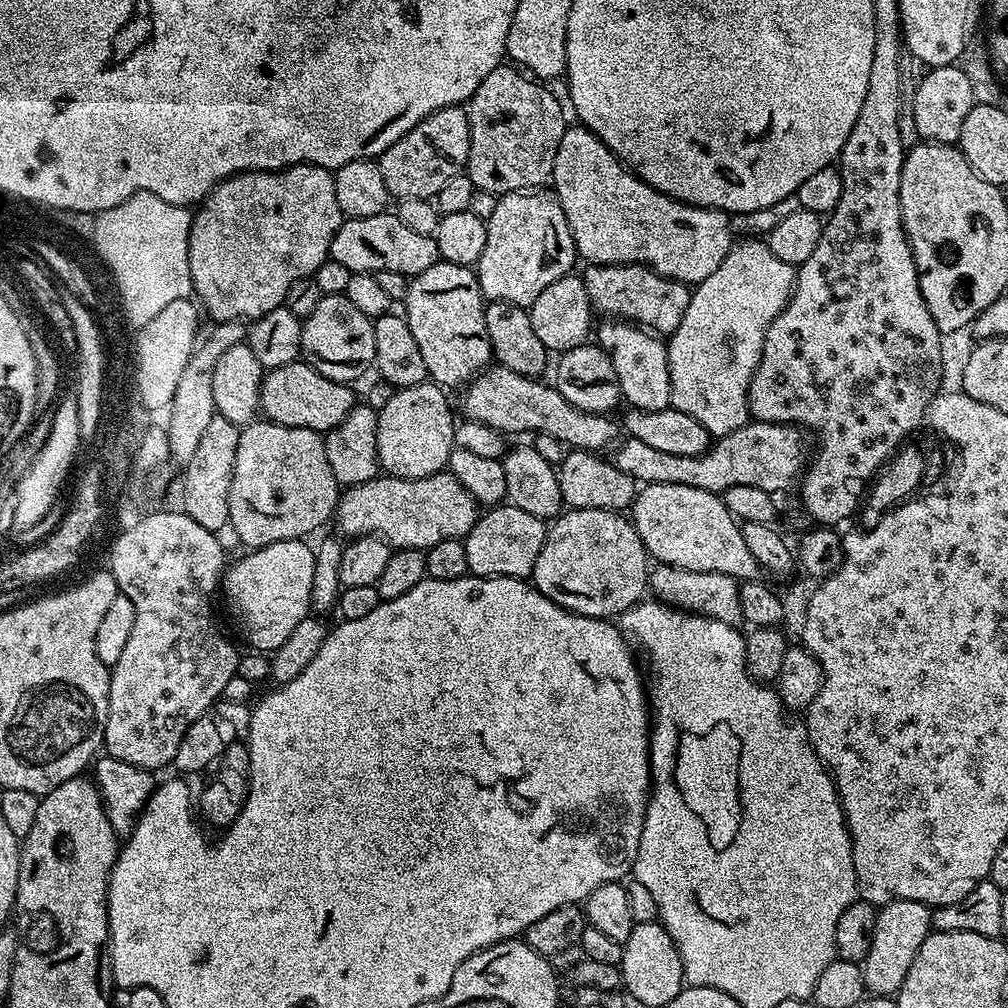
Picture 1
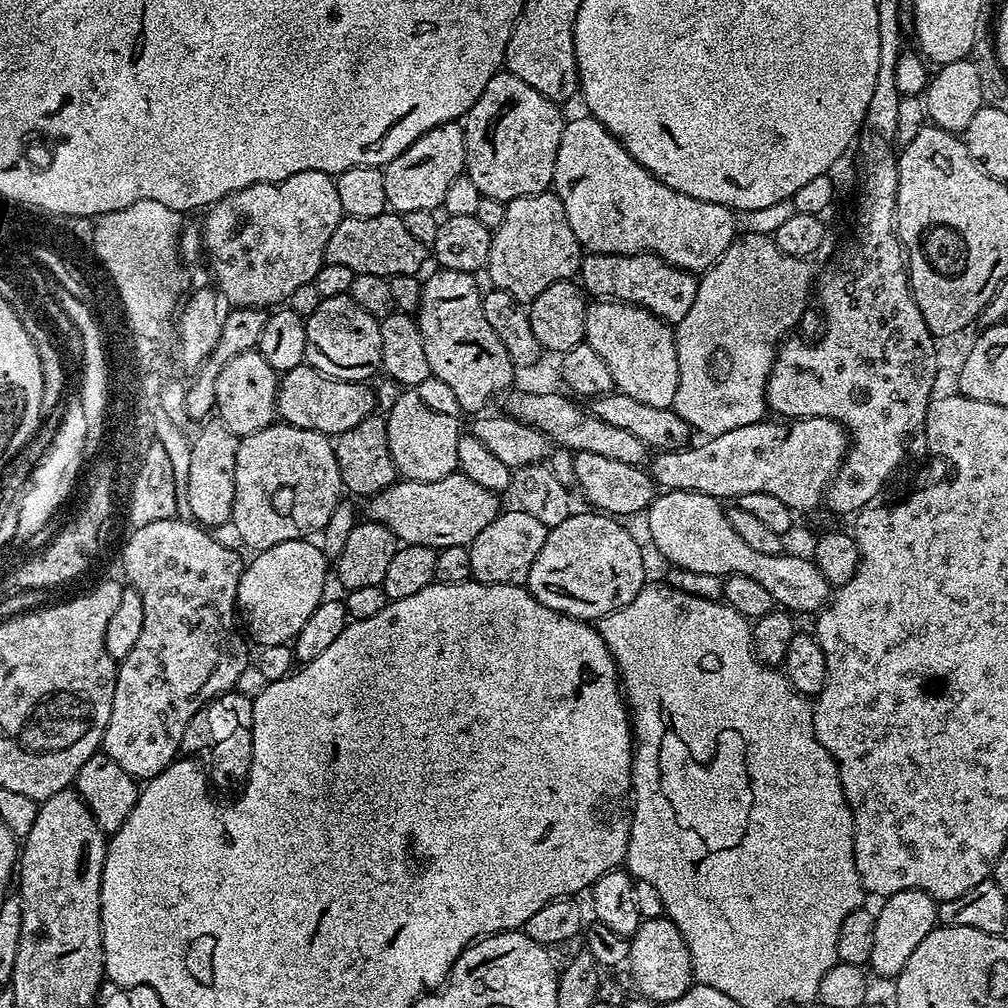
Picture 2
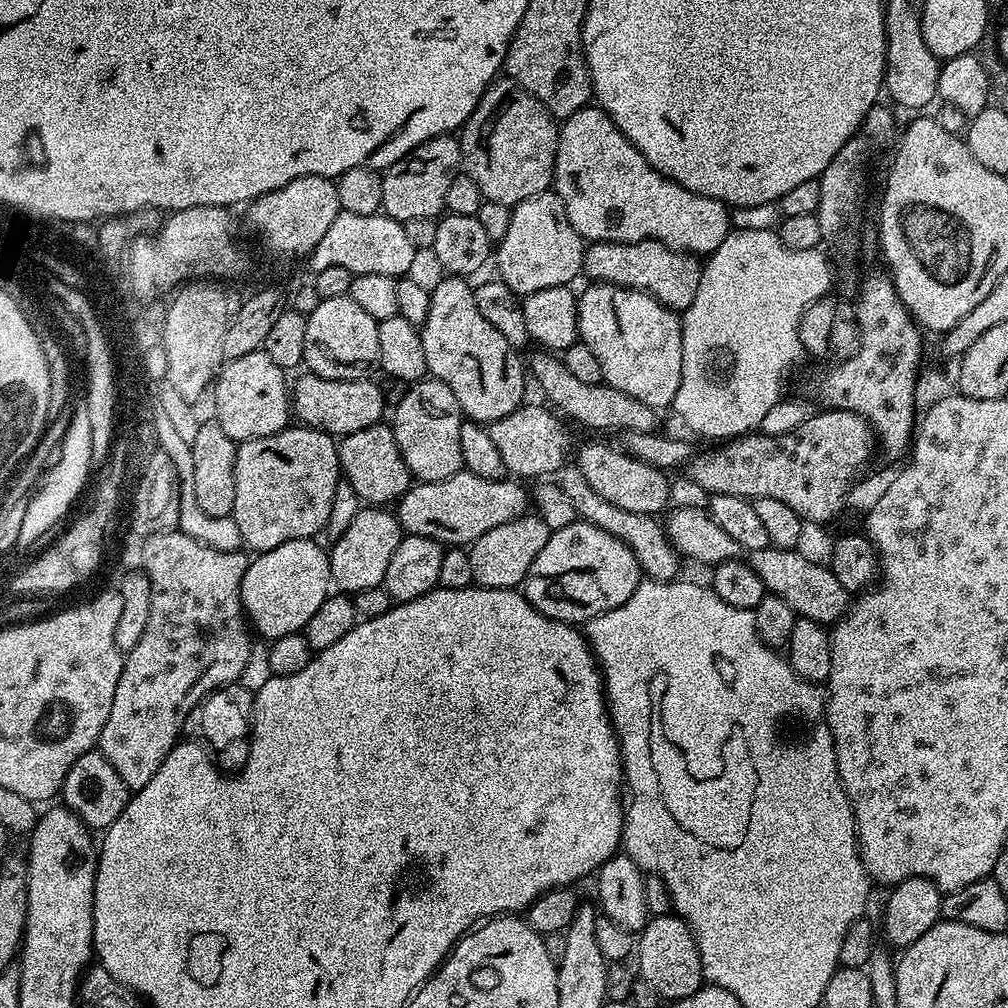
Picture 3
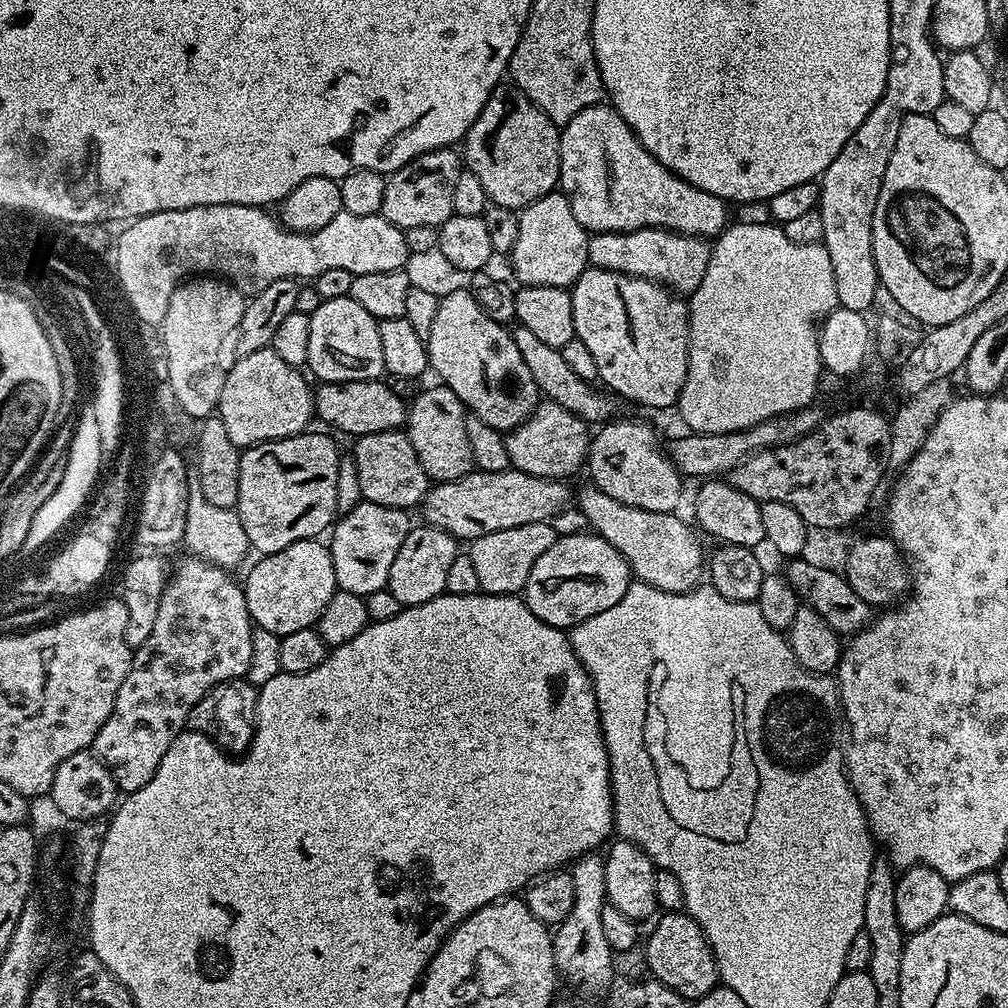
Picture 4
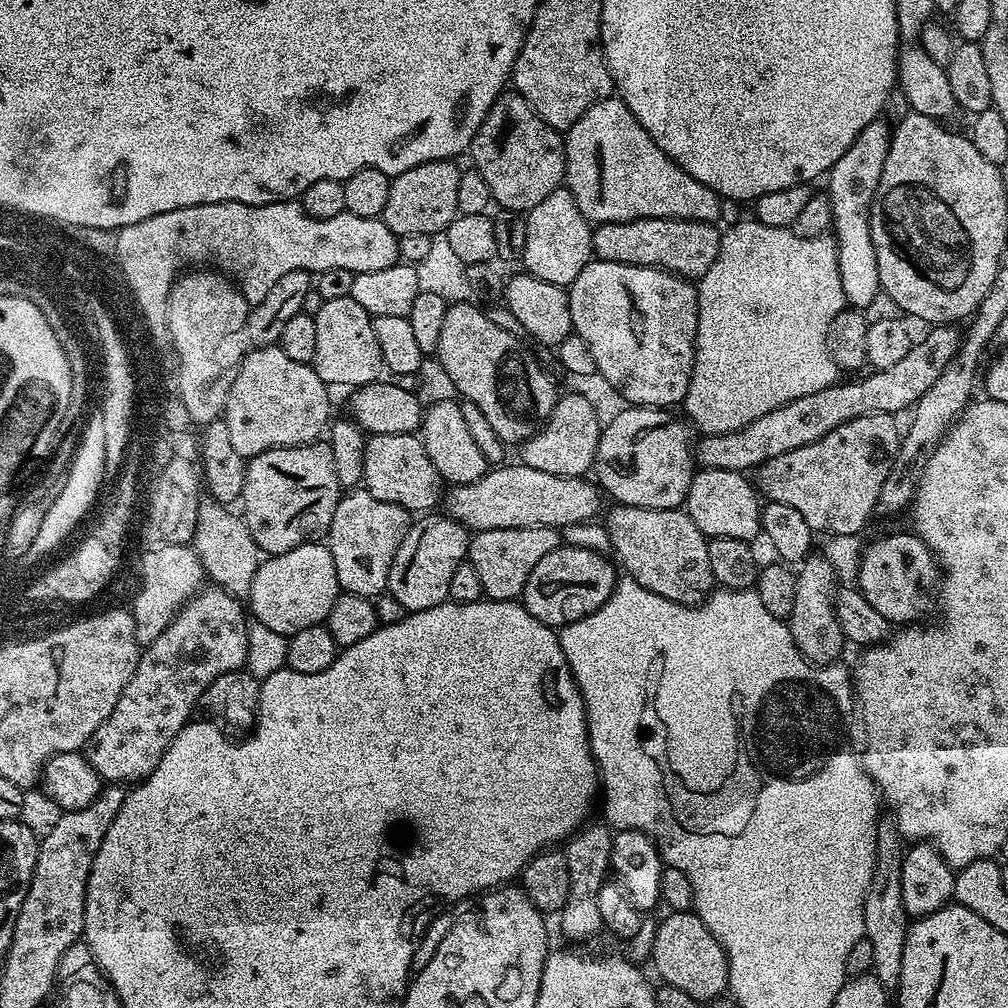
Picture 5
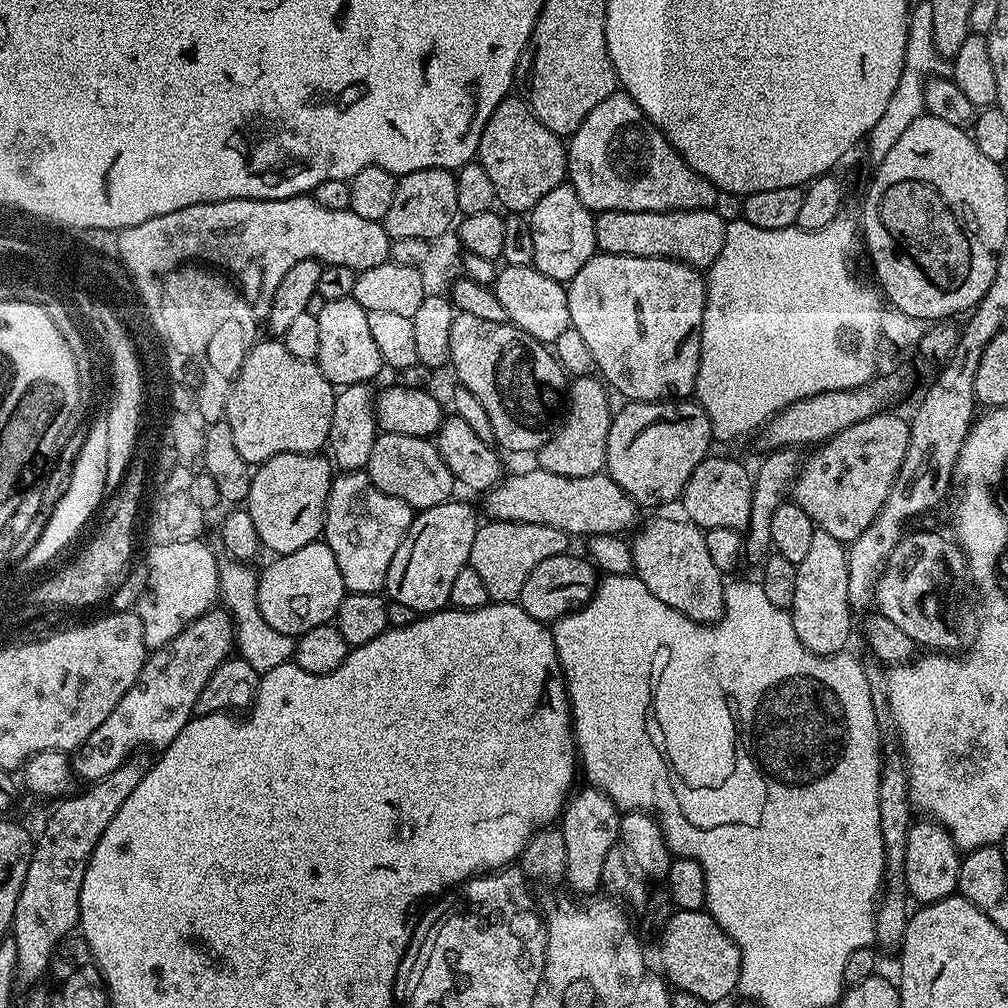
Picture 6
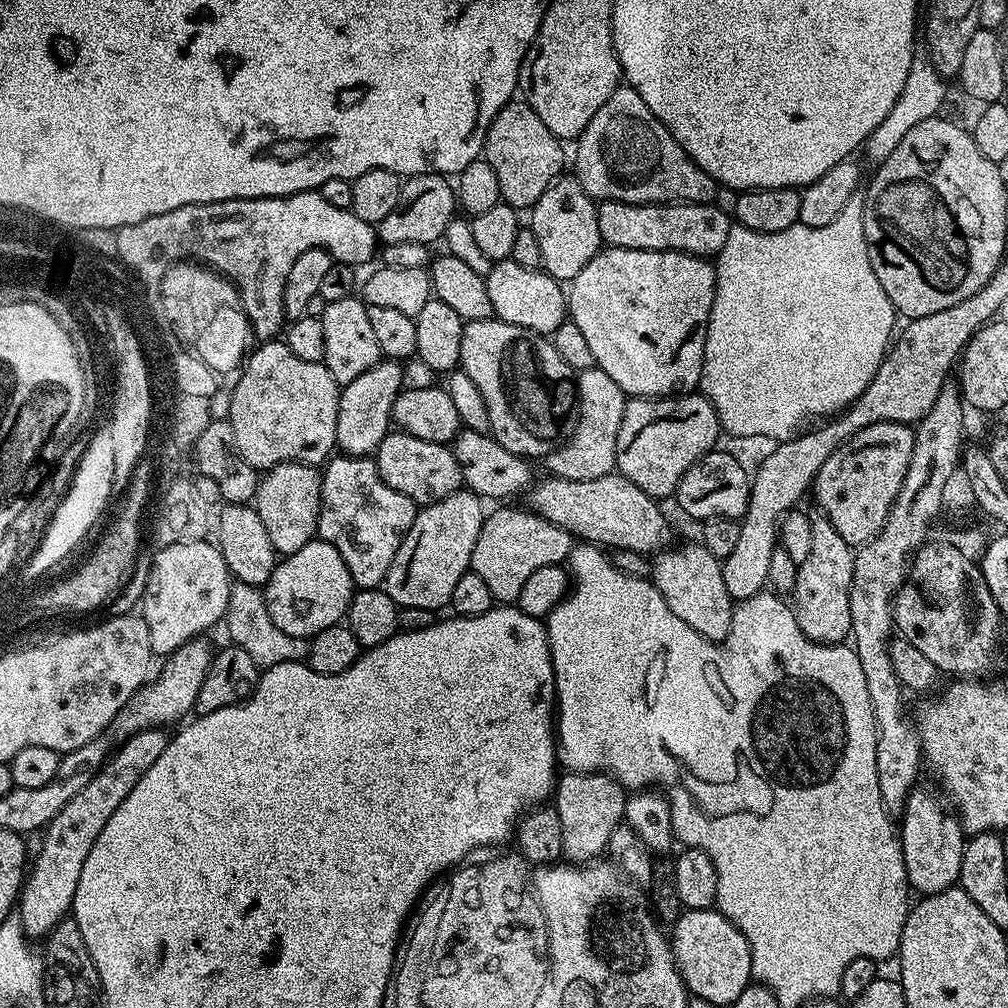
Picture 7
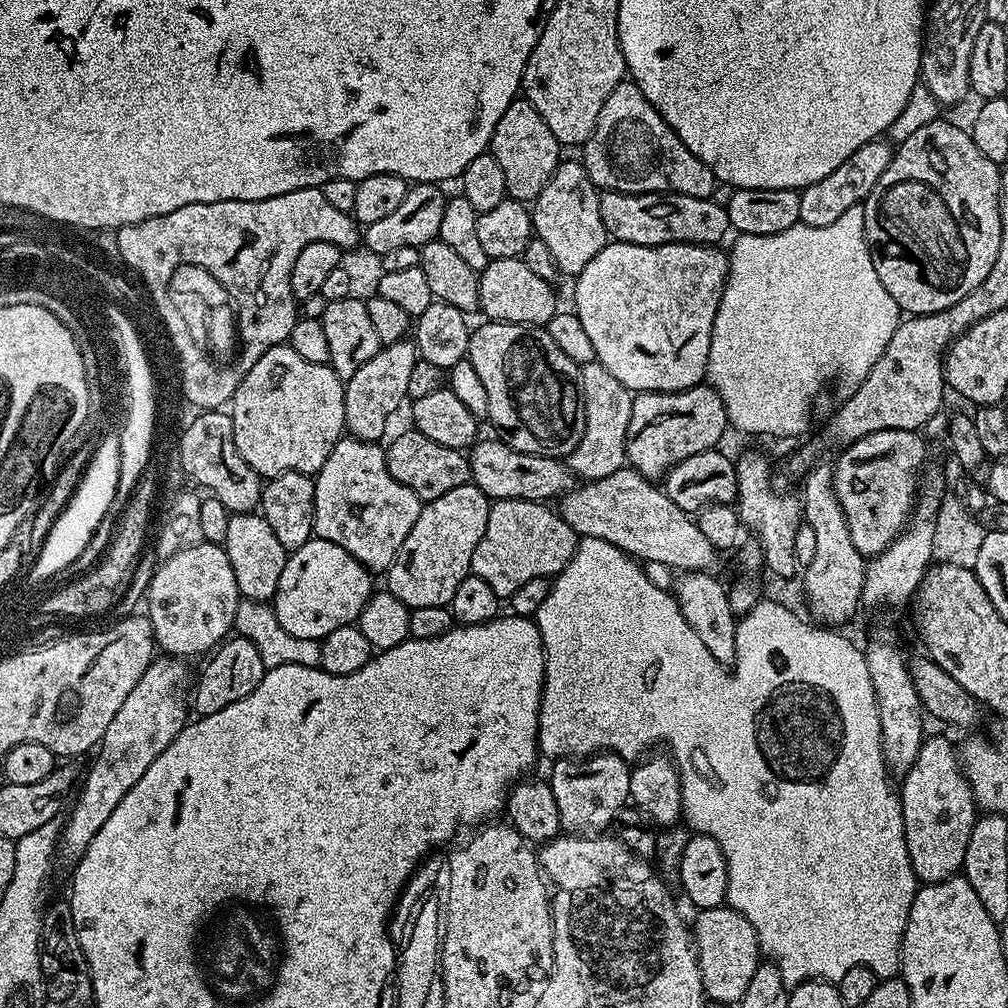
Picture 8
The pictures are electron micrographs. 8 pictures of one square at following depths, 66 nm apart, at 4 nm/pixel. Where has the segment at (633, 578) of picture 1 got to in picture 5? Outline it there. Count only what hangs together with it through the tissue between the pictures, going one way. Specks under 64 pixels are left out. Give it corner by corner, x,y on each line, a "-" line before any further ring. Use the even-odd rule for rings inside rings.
558,547
530,570
522,593
524,609
538,618
538,622
559,630
565,624
589,616
612,597
618,579
616,570
618,572
617,565
602,553
586,548

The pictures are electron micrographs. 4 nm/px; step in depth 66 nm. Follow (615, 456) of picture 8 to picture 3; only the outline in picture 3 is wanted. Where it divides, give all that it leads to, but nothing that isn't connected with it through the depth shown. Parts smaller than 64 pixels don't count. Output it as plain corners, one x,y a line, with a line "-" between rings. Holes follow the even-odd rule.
528,402
506,414
506,418
498,418
487,425
498,454
502,454
505,473
516,478
548,478
558,473
569,459
568,447
571,446
572,440
564,429
565,421
551,407
543,407
539,408
538,405

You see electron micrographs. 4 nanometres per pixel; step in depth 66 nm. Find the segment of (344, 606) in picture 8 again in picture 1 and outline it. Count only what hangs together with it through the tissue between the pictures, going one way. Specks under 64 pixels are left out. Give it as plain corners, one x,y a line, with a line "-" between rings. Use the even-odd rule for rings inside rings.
283,540
253,548
243,553
241,560
227,565
222,577
222,596
230,615
236,619
249,649
271,654
290,638
298,622
310,614
312,599
310,586
314,586
313,545
304,540

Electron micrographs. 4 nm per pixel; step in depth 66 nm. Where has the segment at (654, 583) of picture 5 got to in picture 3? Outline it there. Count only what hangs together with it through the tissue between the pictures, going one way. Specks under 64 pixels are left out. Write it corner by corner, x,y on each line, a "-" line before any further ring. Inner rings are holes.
575,462
565,463
556,476
556,483
564,490
568,500
572,502
577,515
587,521
588,524
596,525
607,533
614,534
615,537
630,546
637,562
640,564
641,571
651,579
673,580
678,575
679,553
669,542
667,531
663,525
657,523
658,520
653,516
634,514
633,511
621,510
618,506
613,506
600,494
594,492
582,475
582,470

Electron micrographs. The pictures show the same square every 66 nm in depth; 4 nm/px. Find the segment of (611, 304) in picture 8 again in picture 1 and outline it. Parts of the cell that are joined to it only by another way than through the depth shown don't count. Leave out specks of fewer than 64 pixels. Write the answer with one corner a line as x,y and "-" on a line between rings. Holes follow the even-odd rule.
604,322
594,332
601,348
614,362
614,374
618,374
620,394
633,409
661,411
672,403
668,346
659,335
632,322

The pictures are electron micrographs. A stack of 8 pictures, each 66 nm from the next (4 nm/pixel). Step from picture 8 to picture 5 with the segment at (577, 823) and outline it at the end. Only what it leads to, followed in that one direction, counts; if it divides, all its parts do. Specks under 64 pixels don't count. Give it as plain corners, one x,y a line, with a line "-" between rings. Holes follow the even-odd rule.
585,823
563,849
566,866
570,870
570,894
558,913
558,919
560,932
568,940
592,940
604,928
602,914
598,914
598,890
602,890
610,876
614,832
607,823
592,823

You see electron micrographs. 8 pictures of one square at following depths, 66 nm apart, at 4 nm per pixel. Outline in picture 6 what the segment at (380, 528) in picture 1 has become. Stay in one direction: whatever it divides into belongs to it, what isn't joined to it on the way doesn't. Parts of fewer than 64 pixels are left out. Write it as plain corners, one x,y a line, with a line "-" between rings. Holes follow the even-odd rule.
532,466
529,472
520,472
517,476
505,475
499,484
488,489
483,500
485,517
488,520
554,526
554,530
562,530
569,538
576,536
589,538
594,535
620,536
626,533
624,531
627,528
637,527
636,501
631,500
622,490
622,486
618,486
606,474
586,478
566,478
562,474
550,474
538,466

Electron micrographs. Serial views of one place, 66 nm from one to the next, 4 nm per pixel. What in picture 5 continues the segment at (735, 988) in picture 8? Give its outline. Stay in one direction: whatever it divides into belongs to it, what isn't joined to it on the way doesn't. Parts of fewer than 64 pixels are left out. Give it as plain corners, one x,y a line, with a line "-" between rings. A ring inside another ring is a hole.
669,911
667,915
660,920
658,934
654,934
650,961
651,967
656,967
661,976
659,979
701,1002
723,997
728,992
728,959
714,934
706,930
702,918
698,918
695,911

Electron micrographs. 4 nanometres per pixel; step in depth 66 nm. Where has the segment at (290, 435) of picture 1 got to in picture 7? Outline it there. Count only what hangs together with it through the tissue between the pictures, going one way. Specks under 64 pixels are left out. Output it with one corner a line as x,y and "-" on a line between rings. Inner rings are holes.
279,464
259,477
254,507
266,526
270,542
281,557
302,550
302,546
309,544
317,535
321,479
321,473
310,464

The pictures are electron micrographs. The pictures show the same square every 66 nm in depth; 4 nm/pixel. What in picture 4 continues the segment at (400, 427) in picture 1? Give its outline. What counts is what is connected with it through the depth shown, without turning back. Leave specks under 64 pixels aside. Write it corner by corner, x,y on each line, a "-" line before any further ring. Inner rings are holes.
426,388
420,390
407,405
406,431
410,446
414,446
414,454
418,454
422,470
426,470
426,474
433,481
457,480
474,468
470,442
466,438
464,403
460,401
458,394
454,394
454,390
449,388

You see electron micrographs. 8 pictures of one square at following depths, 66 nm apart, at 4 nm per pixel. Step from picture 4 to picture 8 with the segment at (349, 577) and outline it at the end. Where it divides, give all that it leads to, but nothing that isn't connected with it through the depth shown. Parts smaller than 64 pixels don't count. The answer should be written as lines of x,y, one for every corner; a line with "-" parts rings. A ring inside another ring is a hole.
345,435
330,450
330,458
314,479
314,532
334,546
342,546
346,554
363,564
373,574
387,573
394,562
410,526
418,522
422,502
390,474
386,466
387,451
379,443
357,440

